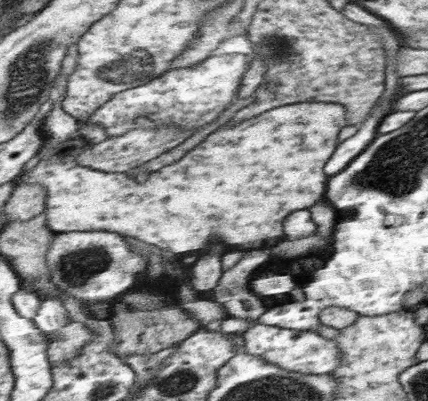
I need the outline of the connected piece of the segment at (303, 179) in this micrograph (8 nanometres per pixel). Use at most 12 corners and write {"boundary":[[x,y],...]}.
{"boundary":[[344,105],[220,126],[146,184],[47,135],[18,184],[55,233],[182,256],[278,238],[326,190]]}

